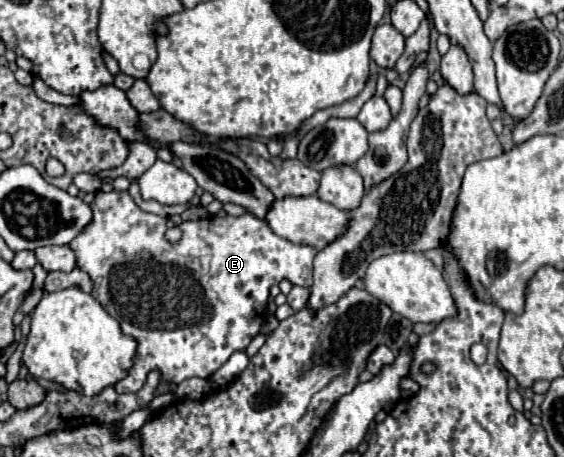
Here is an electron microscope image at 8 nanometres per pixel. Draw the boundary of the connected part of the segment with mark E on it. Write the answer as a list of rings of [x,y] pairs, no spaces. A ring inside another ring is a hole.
[[[99,191],[91,209],[91,225],[75,237],[69,247],[77,253],[77,267],[89,273],[93,281],[93,297],[121,323],[123,333],[135,337],[139,343],[135,367],[117,383],[117,393],[139,391],[153,369],[157,369],[161,381],[169,385],[177,385],[189,377],[209,379],[235,351],[245,351],[251,339],[259,333],[271,285],[279,285],[283,279],[301,287],[311,285],[317,249],[277,237],[265,221],[249,213],[239,217],[225,215],[183,221],[183,237],[177,243],[171,243],[165,239],[169,219],[141,211],[125,191]]]

